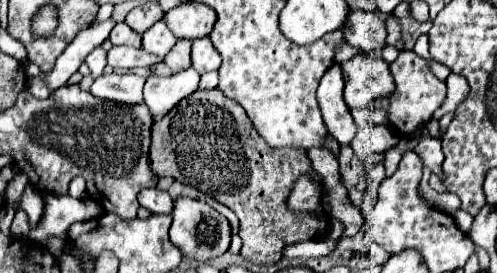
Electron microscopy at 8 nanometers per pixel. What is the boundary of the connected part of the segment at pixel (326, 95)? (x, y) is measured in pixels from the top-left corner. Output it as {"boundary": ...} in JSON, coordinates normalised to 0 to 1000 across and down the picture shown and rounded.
{"boundary":[[[670,234],[642,300],[638,374],[642,374],[650,447],[662,476],[662,491],[686,535],[702,527],[710,513],[710,476],[718,476],[710,425],[690,374],[690,322],[694,315],[690,315],[690,278],[686,278],[686,242]]]}

